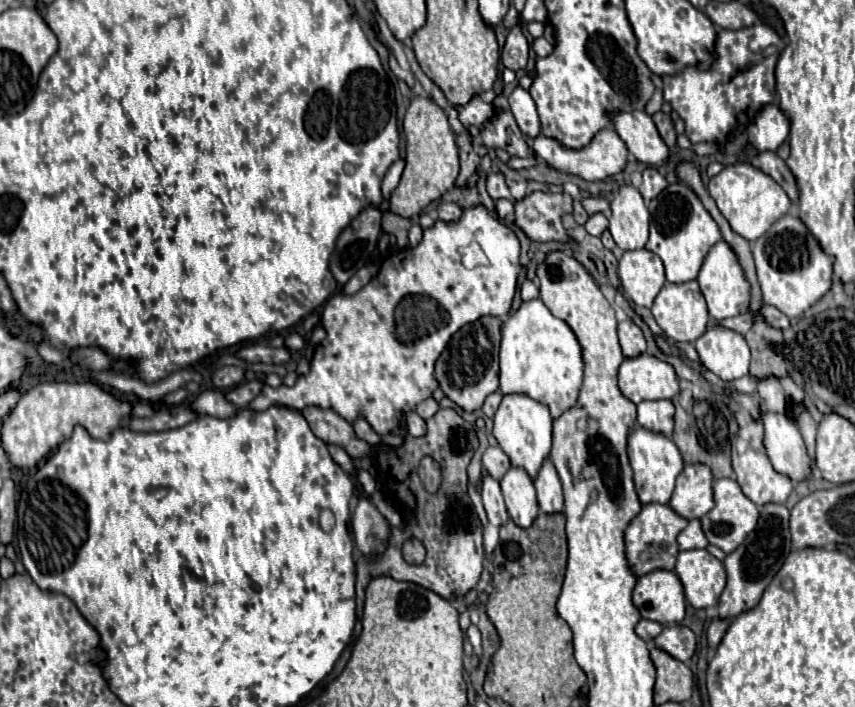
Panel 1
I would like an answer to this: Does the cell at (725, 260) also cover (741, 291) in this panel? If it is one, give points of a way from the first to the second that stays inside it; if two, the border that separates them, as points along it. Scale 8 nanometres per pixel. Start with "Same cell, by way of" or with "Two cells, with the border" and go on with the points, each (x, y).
Same cell, by way of (733, 280)

